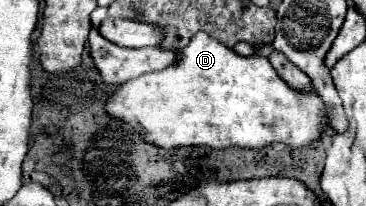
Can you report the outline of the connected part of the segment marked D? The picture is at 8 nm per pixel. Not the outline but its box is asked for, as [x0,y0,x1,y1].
[106,32,328,148]

